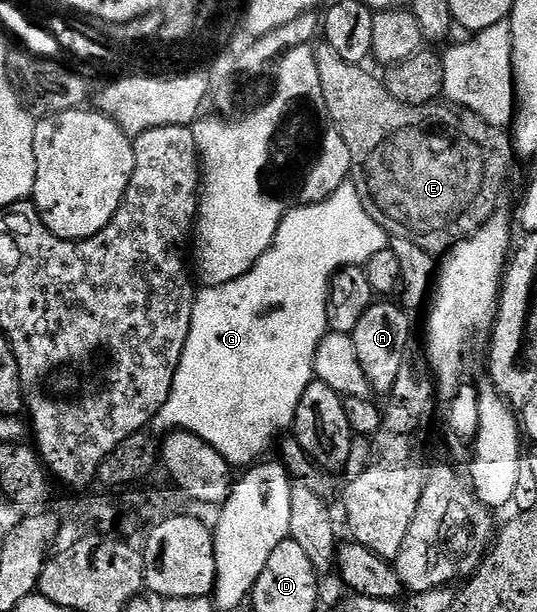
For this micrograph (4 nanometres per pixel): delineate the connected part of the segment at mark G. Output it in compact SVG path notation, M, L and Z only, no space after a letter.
M351 183L343 185L329 199L325 199L316 205L300 204L298 206L299 209L293 210L292 213L290 210L283 218L281 227L275 236L274 245L265 251L265 255L261 255L261 259L257 264L243 275L241 279L235 279L233 283L225 283L224 285L203 287L195 294L195 306L193 307L193 319L191 320L191 330L189 331L187 346L175 376L173 391L169 395L165 407L159 413L158 420L171 425L167 427L170 427L172 430L196 433L198 437L209 442L226 459L228 465L232 467L238 467L238 465L243 465L242 467L254 466L262 458L259 456L270 447L271 440L282 429L290 430L294 426L297 407L315 377L317 349L329 332L327 323L327 294L331 292L332 277L345 265L366 266L373 255L382 249L388 248L389 236L387 237L386 231L371 218L372 210L365 204L364 194L360 190L359 194L353 185Z

